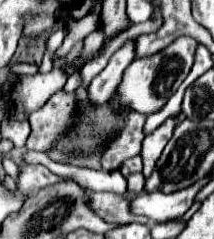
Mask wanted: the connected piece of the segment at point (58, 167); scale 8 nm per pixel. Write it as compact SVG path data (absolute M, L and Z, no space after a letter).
M28 151L24 155L24 163L34 163L34 161L46 165L52 173L56 173L60 177L72 177L72 179L76 179L86 189L90 187L90 191L108 191L108 193L116 193L116 195L122 195L122 197L126 197L126 193L128 193L128 189L126 189L126 177L120 171L72 167L72 165L56 163L52 159L48 159L40 151Z

